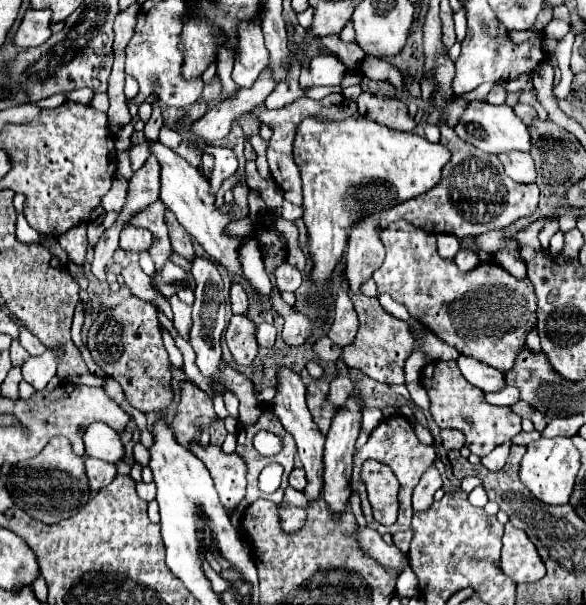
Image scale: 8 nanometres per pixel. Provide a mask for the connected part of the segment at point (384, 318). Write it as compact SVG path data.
M348 290L348 295L354 307L359 308L361 324L359 324L355 342L351 346L337 348L337 360L341 358L349 368L357 368L377 382L405 384L403 366L405 366L405 360L409 358L411 346L413 346L413 334L409 334L409 326L405 322L399 322L397 318L393 318L389 312L385 312L381 308L381 304L377 302L377 298L367 298L362 293L353 294L351 290Z

